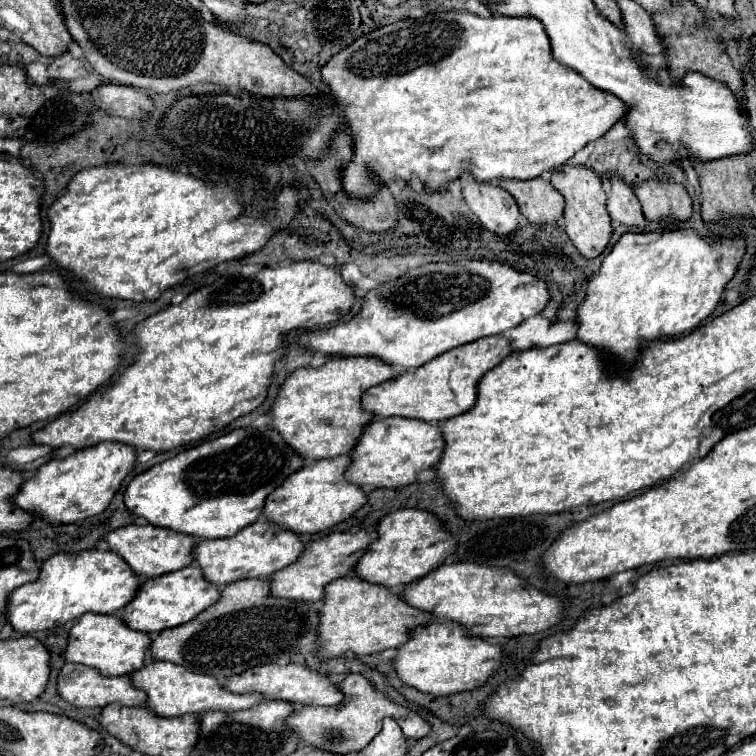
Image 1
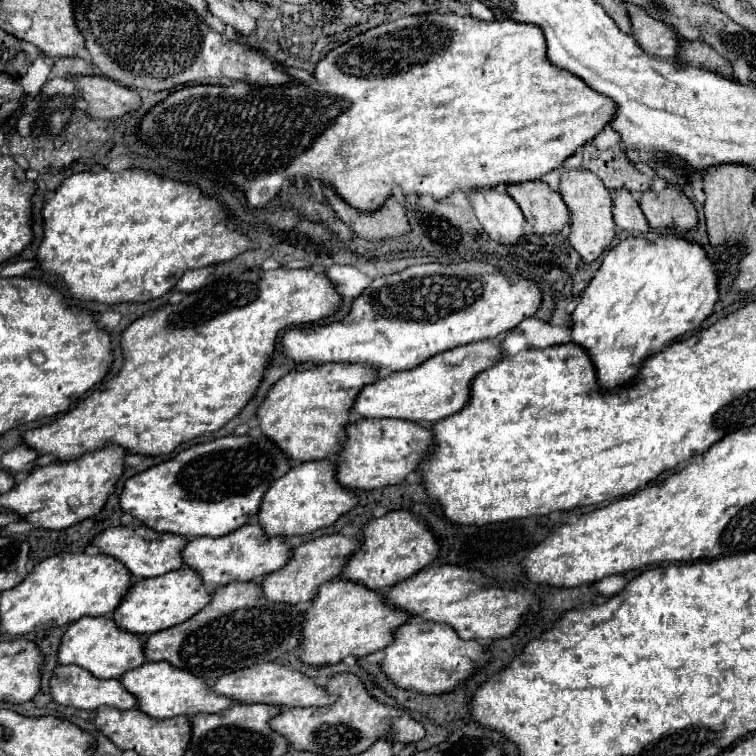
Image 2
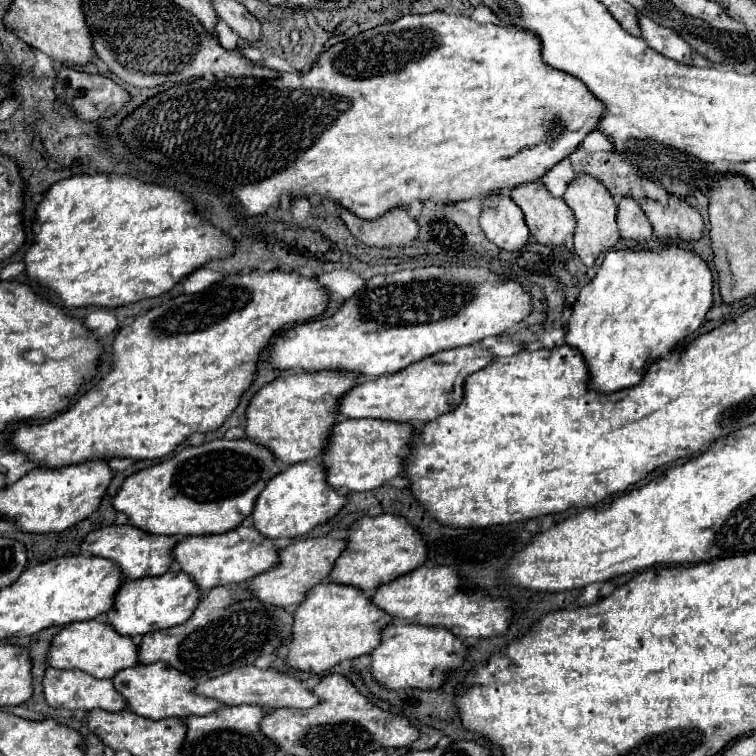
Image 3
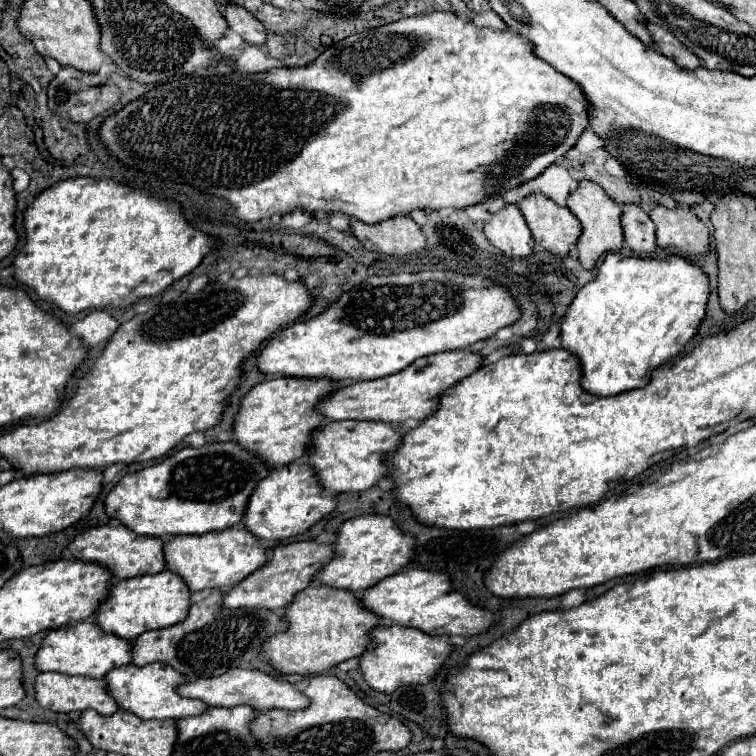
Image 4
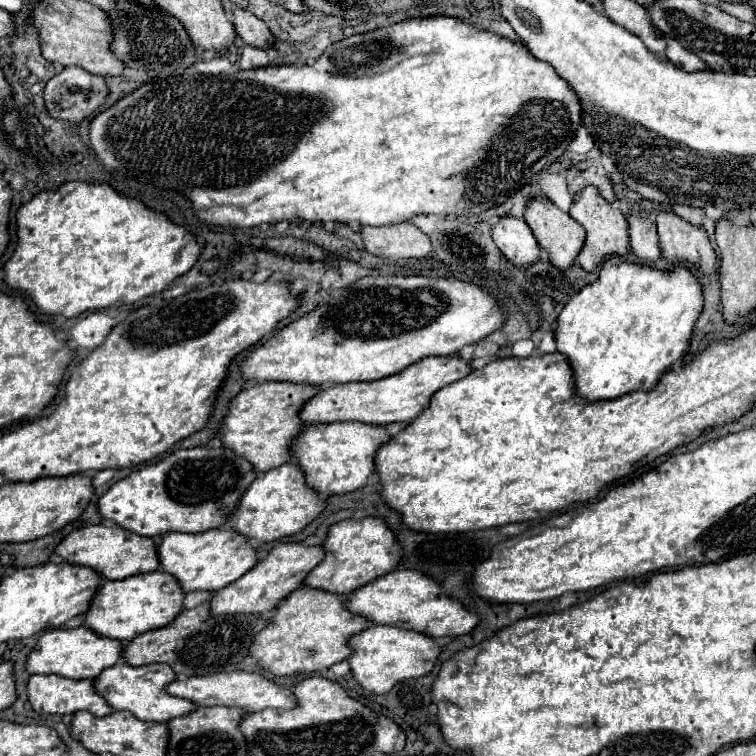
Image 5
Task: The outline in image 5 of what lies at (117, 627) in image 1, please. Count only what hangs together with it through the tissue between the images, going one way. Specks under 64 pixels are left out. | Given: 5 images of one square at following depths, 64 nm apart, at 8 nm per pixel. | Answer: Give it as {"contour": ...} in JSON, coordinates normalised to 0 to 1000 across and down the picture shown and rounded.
{"contour":[[[114,828],[61,833],[53,841],[45,862],[37,868],[34,886],[40,892],[79,892],[85,897],[98,897],[98,899],[124,897],[135,886],[151,881],[161,870],[161,860],[164,857],[159,847],[132,841]]]}

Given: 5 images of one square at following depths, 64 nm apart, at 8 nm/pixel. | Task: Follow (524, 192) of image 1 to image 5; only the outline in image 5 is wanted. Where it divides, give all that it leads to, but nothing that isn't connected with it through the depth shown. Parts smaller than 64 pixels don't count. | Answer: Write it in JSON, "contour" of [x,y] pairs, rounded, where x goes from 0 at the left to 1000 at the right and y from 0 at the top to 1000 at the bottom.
{"contour":[[[704,262],[696,270],[693,291],[701,299],[701,304],[704,304],[706,315],[712,317],[714,328],[722,331],[728,347],[741,357],[751,357],[757,352],[759,341],[765,339],[765,333],[770,331],[770,323],[772,323],[772,315],[775,315],[772,302],[762,291],[757,291],[754,283],[743,280],[738,272],[733,272],[730,267],[725,267],[720,262]]]}

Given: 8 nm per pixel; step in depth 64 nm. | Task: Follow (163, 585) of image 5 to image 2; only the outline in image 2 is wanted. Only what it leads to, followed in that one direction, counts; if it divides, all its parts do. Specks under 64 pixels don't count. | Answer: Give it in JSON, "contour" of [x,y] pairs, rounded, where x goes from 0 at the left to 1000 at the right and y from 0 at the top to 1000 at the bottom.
{"contour":[[[238,751],[230,757],[220,757],[209,765],[188,765],[177,770],[177,775],[169,780],[161,799],[151,807],[153,825],[175,839],[204,839],[220,831],[228,831],[233,825],[246,823],[259,810],[265,810],[275,796],[280,794],[280,783],[270,775],[267,765],[259,754]]]}

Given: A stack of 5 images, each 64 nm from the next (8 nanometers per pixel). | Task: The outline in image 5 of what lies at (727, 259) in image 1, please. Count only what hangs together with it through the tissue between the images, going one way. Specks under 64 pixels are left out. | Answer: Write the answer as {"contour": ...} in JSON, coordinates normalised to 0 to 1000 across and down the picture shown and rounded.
{"contour":[[[817,339],[804,341],[796,349],[794,365],[775,376],[746,405],[735,426],[738,466],[751,471],[759,487],[765,521],[778,529],[810,529],[847,513],[865,513],[873,497],[902,476],[902,468],[913,455],[918,429],[926,421],[929,405],[929,378],[910,354],[897,352],[889,360],[878,360],[857,349],[820,344]]]}

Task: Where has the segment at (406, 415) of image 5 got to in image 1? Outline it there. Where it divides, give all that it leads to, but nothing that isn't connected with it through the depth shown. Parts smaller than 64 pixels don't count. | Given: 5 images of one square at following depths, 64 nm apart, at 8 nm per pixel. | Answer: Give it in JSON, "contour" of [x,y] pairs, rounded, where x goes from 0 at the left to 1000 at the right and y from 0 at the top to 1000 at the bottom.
{"contour":[[[643,444],[614,458],[598,460],[571,479],[532,492],[526,500],[505,505],[489,513],[481,521],[481,540],[503,553],[532,550],[532,553],[556,553],[563,558],[585,558],[601,550],[619,545],[630,534],[630,519],[635,500],[659,484],[677,463],[675,450],[667,444]]]}

